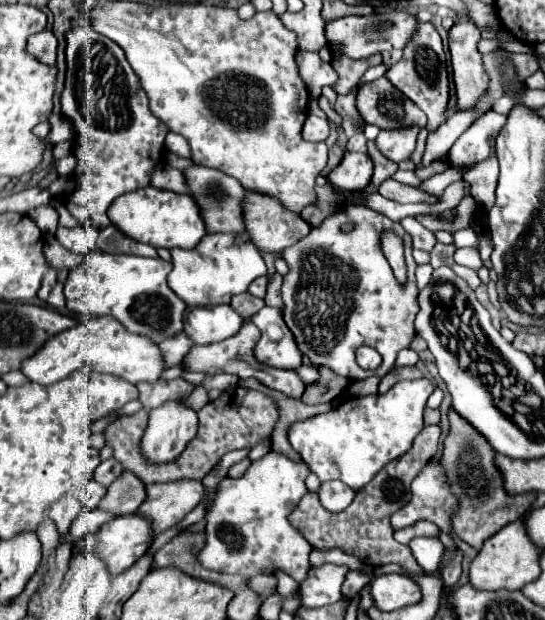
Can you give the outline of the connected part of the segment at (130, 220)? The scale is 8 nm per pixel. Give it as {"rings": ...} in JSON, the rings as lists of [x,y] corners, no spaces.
{"rings":[[[152,186],[116,198],[110,206],[110,222],[138,242],[168,250],[176,246],[194,248],[198,240],[206,234],[202,216],[198,214],[198,206],[188,194],[176,194],[172,190],[158,190]]]}

